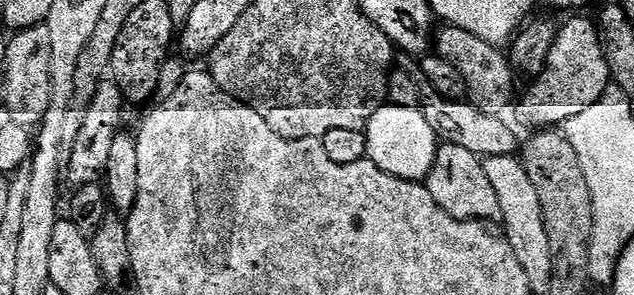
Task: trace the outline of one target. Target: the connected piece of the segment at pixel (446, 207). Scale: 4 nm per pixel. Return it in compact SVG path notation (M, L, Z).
M445 142L438 147L436 160L425 185L429 196L437 200L439 207L459 222L491 224L491 221L501 219L501 203L497 200L497 191L493 189L493 184L489 184L489 176L485 176L483 159L460 148L458 144Z

